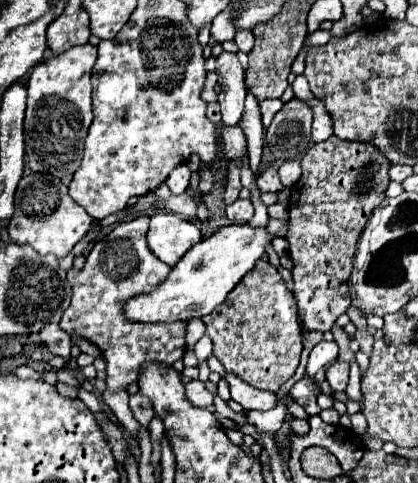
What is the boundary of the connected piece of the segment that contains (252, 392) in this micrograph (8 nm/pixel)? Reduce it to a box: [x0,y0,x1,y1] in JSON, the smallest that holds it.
[224,372,278,412]

